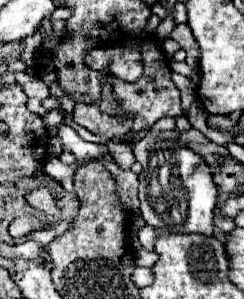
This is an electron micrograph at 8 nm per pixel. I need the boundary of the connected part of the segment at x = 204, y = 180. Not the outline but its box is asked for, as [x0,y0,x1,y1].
[133,130,217,236]

